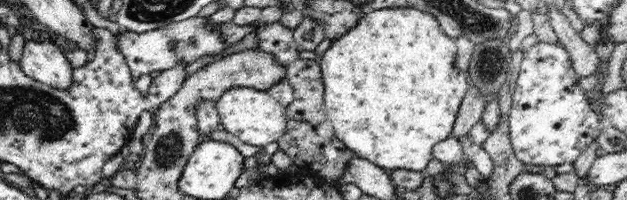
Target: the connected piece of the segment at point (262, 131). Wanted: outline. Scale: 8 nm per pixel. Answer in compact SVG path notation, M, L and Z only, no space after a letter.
M233 88L228 89L218 101L214 104L217 110L220 124L224 126L224 131L232 133L240 138L240 141L254 145L254 147L264 147L268 143L277 143L280 137L284 136L287 127L286 109L267 91L261 91L251 88Z

